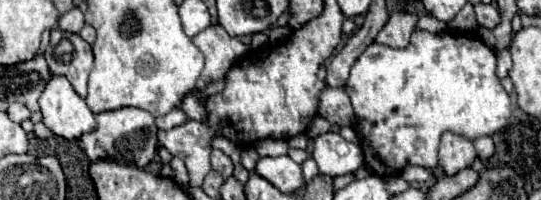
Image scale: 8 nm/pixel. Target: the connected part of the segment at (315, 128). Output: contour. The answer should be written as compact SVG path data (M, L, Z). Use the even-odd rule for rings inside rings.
M314 117L312 123L310 123L310 127L308 127L308 131L306 131L306 135L308 135L310 139L316 139L318 135L328 133L330 129L332 129L332 125L330 125L326 119L322 119L322 117Z

